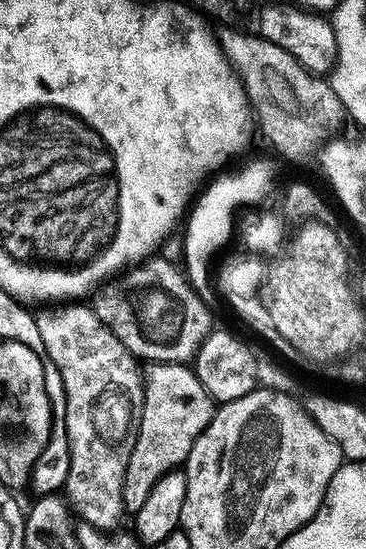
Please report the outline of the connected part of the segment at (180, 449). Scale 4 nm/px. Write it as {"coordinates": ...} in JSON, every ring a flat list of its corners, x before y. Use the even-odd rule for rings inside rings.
{"coordinates":[[147,362,141,372,142,416,122,485,122,509,126,513,140,510,148,493,152,493,152,485,156,485,164,473,177,471,185,464,192,445,196,445,196,437,204,433,216,410,214,398,200,385,193,366]]}

